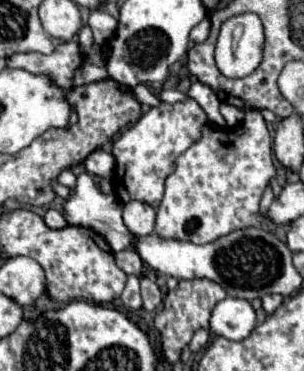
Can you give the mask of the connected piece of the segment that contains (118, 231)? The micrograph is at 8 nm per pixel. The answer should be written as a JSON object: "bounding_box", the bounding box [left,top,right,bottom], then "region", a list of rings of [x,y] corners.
{"bounding_box":[63,172,133,252],"region":[[[83,172],[77,176],[77,186],[75,186],[75,192],[65,200],[63,204],[63,214],[65,214],[65,220],[67,224],[71,226],[83,226],[83,228],[91,228],[93,232],[97,232],[99,236],[103,236],[107,240],[107,244],[113,248],[113,252],[119,252],[119,250],[125,250],[133,240],[133,236],[129,234],[127,226],[123,224],[123,218],[121,218],[121,202],[117,200],[115,194],[103,194],[93,178]]]}

